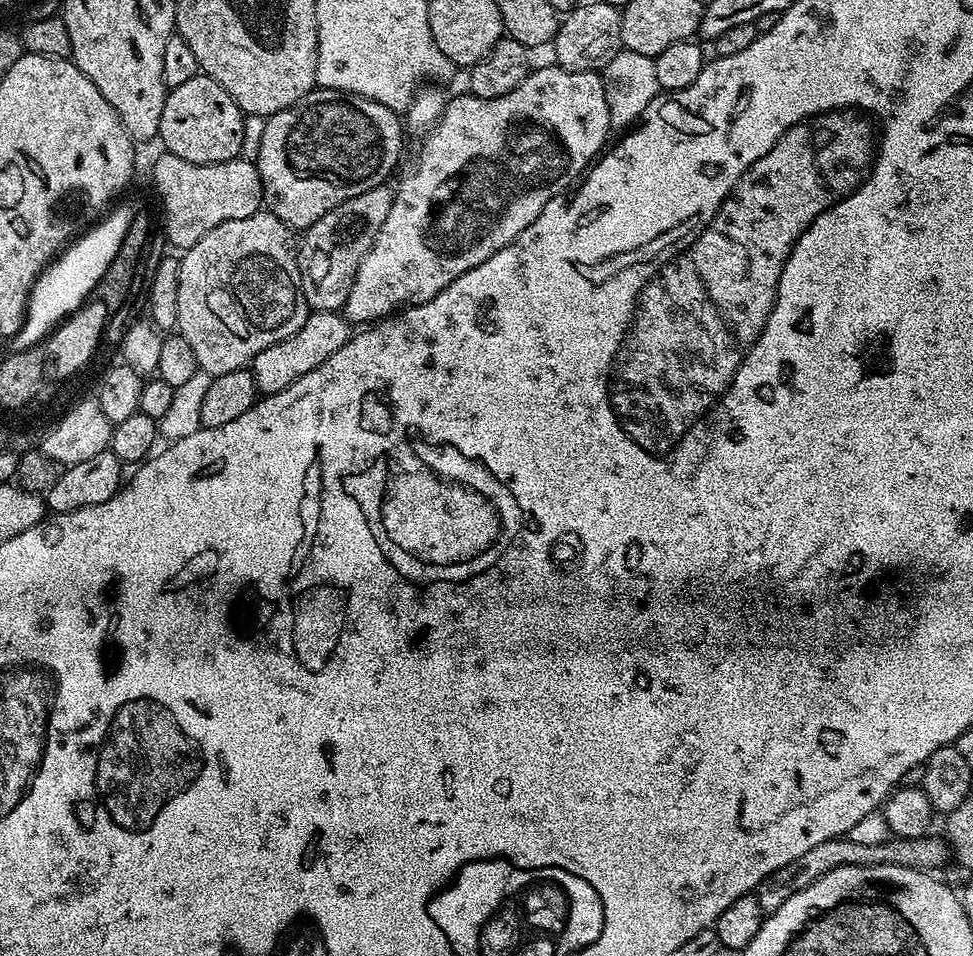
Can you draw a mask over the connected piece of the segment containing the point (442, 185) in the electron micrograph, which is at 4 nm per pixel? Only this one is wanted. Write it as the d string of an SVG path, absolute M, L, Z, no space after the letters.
M559 66L551 67L540 68L537 72L536 69L529 71L526 79L518 86L514 86L514 90L510 90L510 94L502 98L483 100L471 94L463 94L464 96L456 96L453 100L451 97L445 103L440 121L423 137L424 145L420 148L420 157L417 158L416 165L401 178L400 185L395 185L390 214L386 214L386 222L382 222L382 230L378 230L378 238L374 238L366 258L362 258L362 266L358 266L354 286L350 286L350 298L346 298L342 309L345 320L353 325L360 324L356 326L368 326L403 309L411 308L413 304L430 302L430 298L446 290L446 286L450 286L454 278L466 274L466 270L474 270L474 266L482 266L482 262L498 254L498 250L514 242L514 238L518 238L518 234L522 234L522 230L526 230L526 226L530 226L530 222L534 222L534 218L542 214L546 202L571 189L577 183L581 173L601 155L602 149L609 143L608 132L610 133L612 128L610 110L606 106L603 75L599 71L568 72Z

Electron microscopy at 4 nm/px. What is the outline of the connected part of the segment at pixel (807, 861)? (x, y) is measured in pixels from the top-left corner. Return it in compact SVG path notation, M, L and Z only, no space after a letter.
M923 836L918 839L902 839L891 837L882 843L869 846L866 843L850 842L847 837L836 837L820 842L811 850L806 850L805 854L796 858L793 862L788 862L781 869L774 870L773 874L768 874L759 883L754 893L759 902L760 909L765 915L778 910L786 899L793 896L798 890L805 889L812 885L818 877L822 877L830 870L837 869L842 865L902 865L908 868L919 868L921 870L936 870L942 865L946 858L949 859L950 849L945 839L934 838L935 836Z

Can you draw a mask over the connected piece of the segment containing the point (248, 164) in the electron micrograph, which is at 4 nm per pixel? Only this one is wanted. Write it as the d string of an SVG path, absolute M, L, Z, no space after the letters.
M165 151L163 155L157 158L152 168L152 180L156 183L156 192L164 207L164 228L168 231L168 240L179 250L194 246L202 234L210 234L210 230L214 230L214 226L222 226L222 222L234 222L234 218L250 218L250 214L261 211L264 191L253 161L237 158L217 164L195 164L186 162L186 158L178 158L170 151Z

